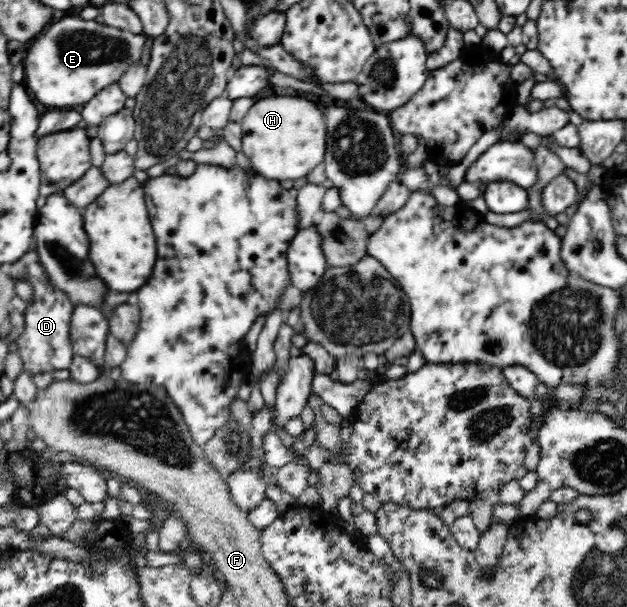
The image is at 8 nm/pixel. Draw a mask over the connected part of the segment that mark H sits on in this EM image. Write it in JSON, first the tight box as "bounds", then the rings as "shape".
{"bounds":[240,91,327,181],"shape":[[[279,91],[258,96],[240,123],[243,131],[242,151],[253,169],[264,178],[294,181],[309,175],[325,157],[327,129],[323,110],[317,103],[295,92]]]}

